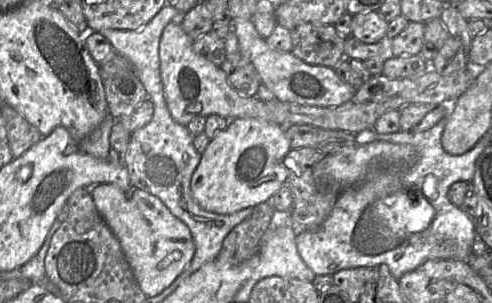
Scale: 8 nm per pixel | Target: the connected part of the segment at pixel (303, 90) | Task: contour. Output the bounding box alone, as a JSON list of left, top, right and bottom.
[231,19,357,107]

